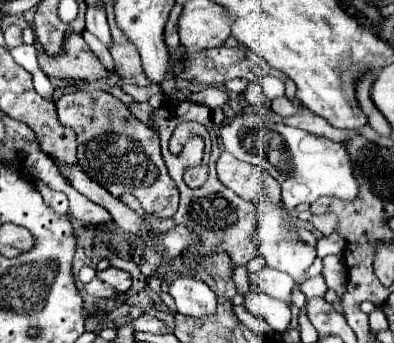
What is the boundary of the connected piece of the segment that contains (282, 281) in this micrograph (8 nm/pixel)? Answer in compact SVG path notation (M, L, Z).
M264 266L258 274L248 274L248 278L250 278L252 292L266 292L272 298L290 304L295 282L288 274Z

